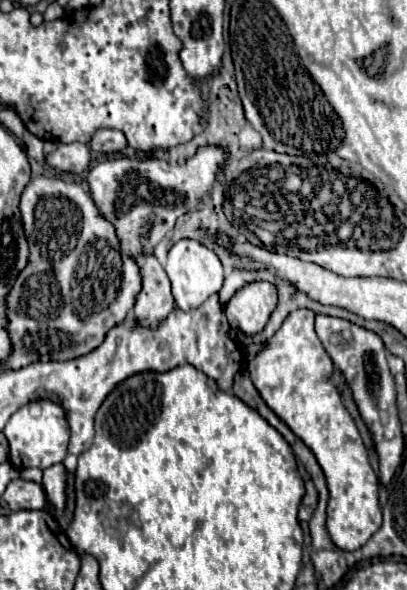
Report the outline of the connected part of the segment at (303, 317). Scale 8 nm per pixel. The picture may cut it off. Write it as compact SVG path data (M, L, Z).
M310 309L290 313L280 331L268 339L258 357L247 364L254 387L260 391L266 405L306 443L324 471L330 493L326 529L332 543L342 551L356 551L382 525L378 477L370 467L360 433L340 401L338 389L330 383L332 367L332 359L316 337L314 313Z

